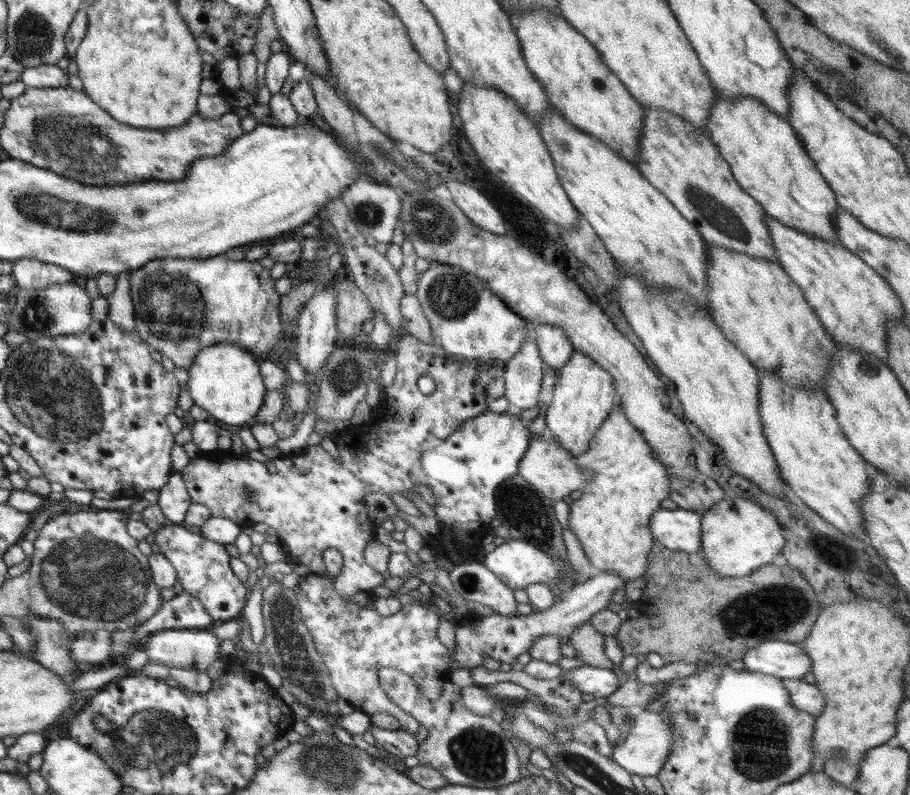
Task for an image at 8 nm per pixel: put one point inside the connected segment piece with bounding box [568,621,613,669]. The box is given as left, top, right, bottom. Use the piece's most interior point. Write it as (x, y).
(589, 645)

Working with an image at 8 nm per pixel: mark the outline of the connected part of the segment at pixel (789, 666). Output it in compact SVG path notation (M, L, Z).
M777 639L754 646L742 661L746 671L786 680L802 679L812 668L812 660L800 644Z

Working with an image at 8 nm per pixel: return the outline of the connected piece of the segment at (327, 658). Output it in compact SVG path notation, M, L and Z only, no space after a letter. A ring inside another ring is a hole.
M332 547L324 550L323 561L327 568L327 574L316 576L309 573L303 577L304 581L298 583L300 591L297 596L299 613L301 614L302 625L306 626L308 633L314 639L316 653L322 657L324 665L329 672L330 681L334 685L336 693L340 698L351 703L356 710L372 715L378 712L387 712L399 720L400 729L407 730L417 736L419 744L427 739L427 728L412 718L405 710L397 704L392 703L388 696L382 691L379 684L378 671L382 667L396 668L407 675L410 675L416 684L419 692L429 700L435 701L442 696L444 684L451 679L451 654L446 646L438 640L437 631L440 625L440 614L430 604L424 606L420 604L409 604L396 611L388 617L382 617L374 610L375 597L371 590L360 591L350 599L343 599L331 585L331 580L341 571L343 556Z

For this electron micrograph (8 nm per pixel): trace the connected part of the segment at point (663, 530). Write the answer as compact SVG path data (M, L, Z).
M660 508L650 517L649 529L656 543L670 550L700 552L702 514L692 510Z

